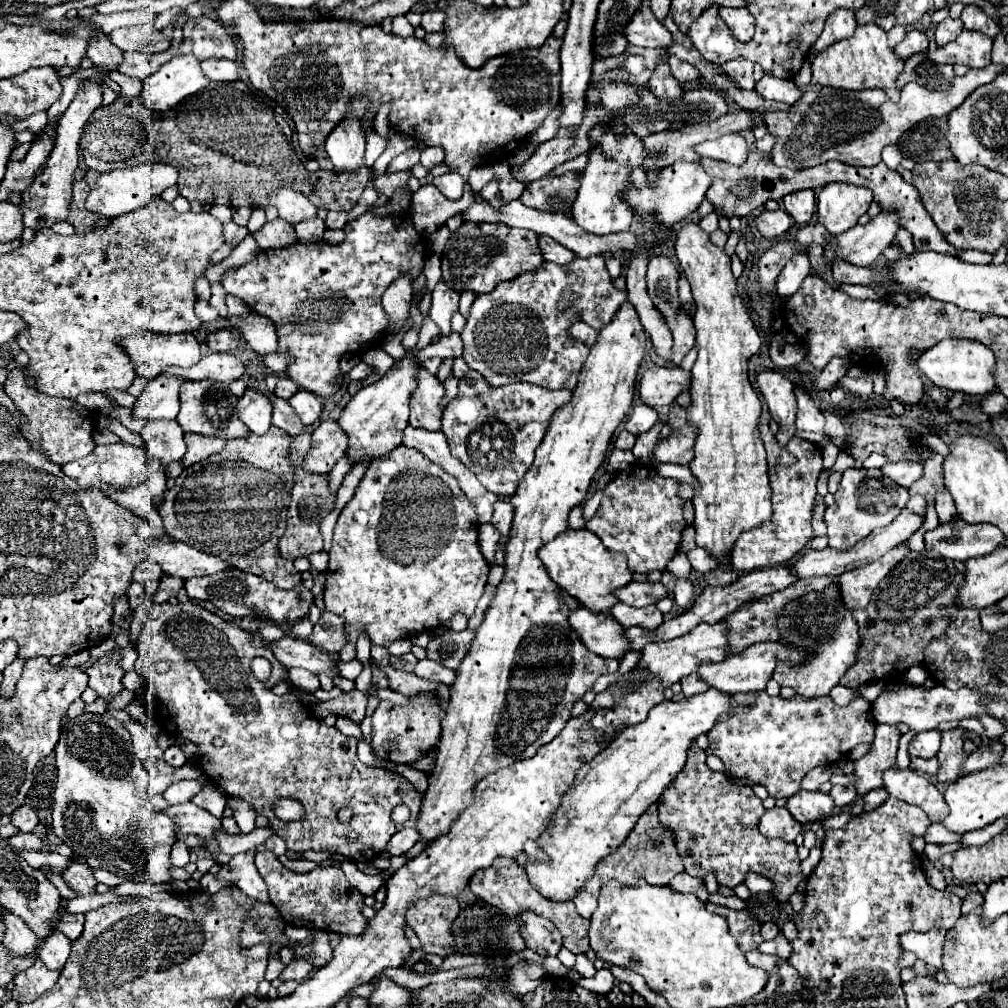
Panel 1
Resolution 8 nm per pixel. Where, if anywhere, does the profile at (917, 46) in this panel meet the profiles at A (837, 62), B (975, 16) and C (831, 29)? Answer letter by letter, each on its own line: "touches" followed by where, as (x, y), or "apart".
A: touches (895, 46)
B: apart
C: apart

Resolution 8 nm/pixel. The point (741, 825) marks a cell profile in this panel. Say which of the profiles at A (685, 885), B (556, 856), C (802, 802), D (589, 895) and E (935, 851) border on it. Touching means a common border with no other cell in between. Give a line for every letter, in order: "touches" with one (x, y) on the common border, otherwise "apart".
A: touches (692, 876)
B: touches (678, 772)
C: apart
D: touches (674, 835)
E: apart

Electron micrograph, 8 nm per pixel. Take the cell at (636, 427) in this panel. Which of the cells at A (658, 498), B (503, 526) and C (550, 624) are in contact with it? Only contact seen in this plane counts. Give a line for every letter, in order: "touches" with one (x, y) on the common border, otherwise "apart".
A: apart
B: apart
C: touches (628, 412)

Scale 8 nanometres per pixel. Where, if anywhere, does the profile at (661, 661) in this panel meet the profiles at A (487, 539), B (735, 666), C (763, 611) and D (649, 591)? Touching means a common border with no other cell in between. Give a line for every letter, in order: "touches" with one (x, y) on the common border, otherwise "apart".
A: apart
B: touches (710, 660)
C: touches (730, 635)
D: apart

